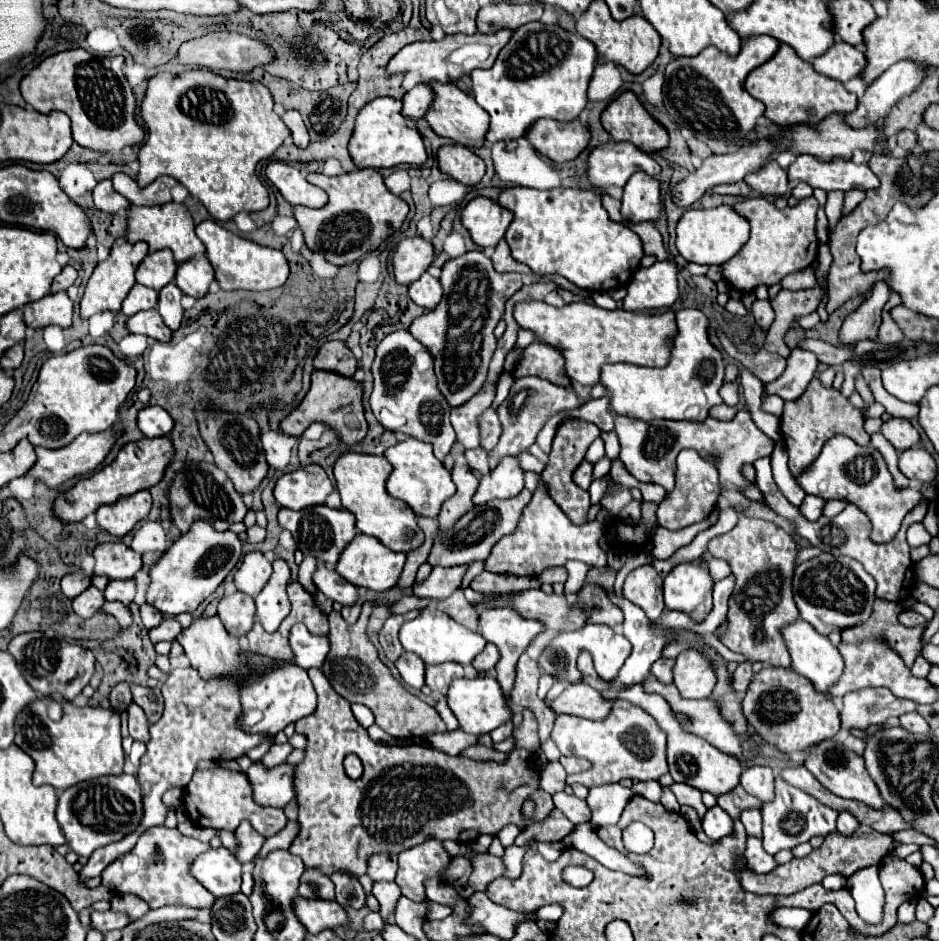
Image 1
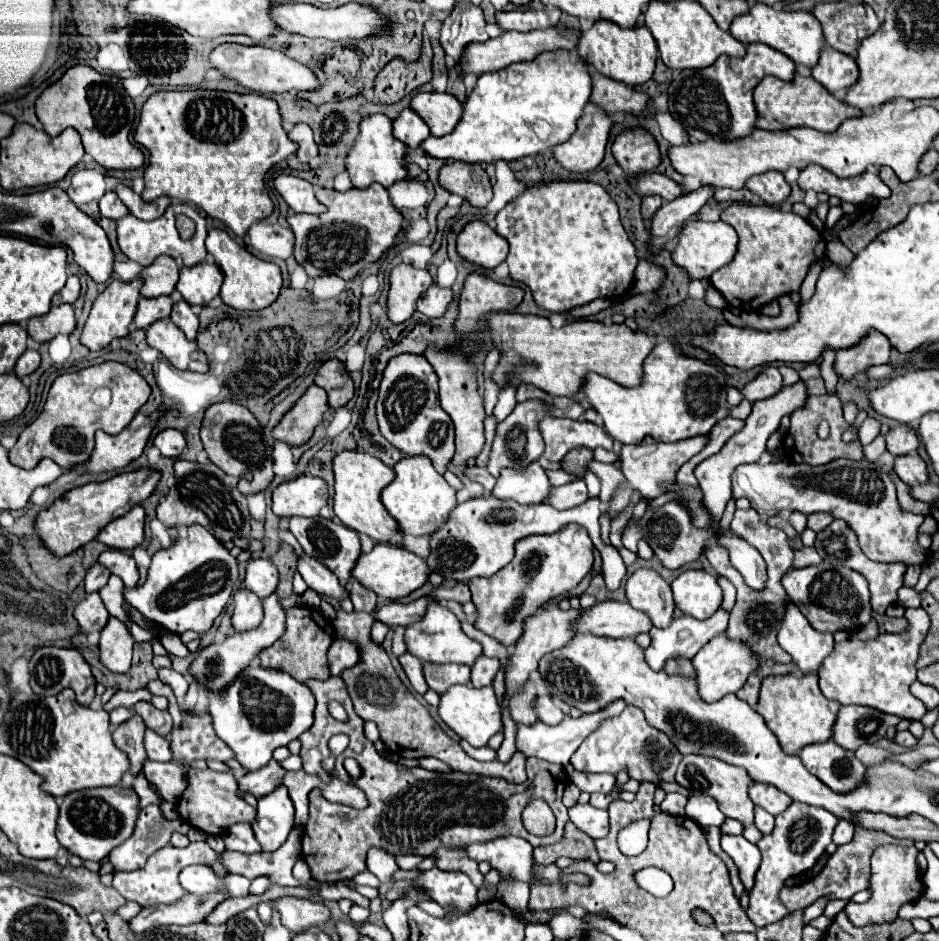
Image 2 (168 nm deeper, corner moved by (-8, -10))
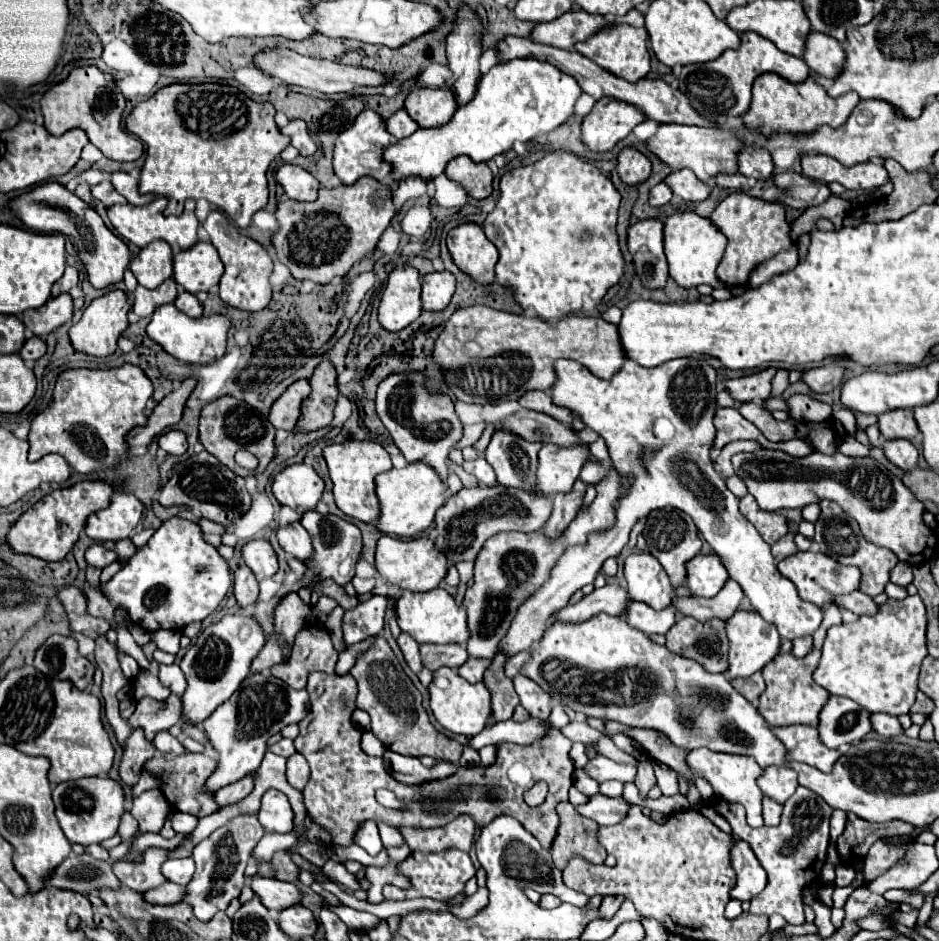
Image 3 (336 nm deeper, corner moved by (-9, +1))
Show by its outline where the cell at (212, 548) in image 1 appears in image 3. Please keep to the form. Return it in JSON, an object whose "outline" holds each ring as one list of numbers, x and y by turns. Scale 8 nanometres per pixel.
{"outline":[[172,517,156,529,146,547,138,549,112,581,102,585,102,591,116,607,126,609,130,619,142,629,180,631,188,623,202,621,214,613,230,587,232,571,228,561,204,539,200,525,182,517]]}

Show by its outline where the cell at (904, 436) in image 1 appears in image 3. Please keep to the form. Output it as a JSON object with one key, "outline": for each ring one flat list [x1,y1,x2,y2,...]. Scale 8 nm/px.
{"outline":[[890,411,878,417,878,427,884,439,912,439,918,433,918,425,912,411]]}

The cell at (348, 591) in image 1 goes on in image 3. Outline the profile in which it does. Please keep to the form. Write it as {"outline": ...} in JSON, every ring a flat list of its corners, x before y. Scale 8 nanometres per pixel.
{"outline":[[296,521,284,529,278,529,278,543,288,555,292,555,300,561,308,561,314,557,312,539,310,539,308,531,300,525,300,521]]}

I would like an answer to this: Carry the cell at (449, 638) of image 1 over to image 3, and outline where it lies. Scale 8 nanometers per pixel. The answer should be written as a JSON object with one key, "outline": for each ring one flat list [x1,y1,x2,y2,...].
{"outline":[[436,587,426,593,412,593,412,591,402,591,398,601,396,601,396,615,398,615,398,625,404,633,408,633,416,643,436,643,436,645,446,645,446,643,456,643,466,647,470,639,470,629,466,623,466,611,460,609,454,603,454,597]]}

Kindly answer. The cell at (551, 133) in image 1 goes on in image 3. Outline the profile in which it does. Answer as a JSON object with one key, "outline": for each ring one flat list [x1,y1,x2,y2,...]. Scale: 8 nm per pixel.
{"outline":[[602,97,596,101,594,109,584,117,580,125,580,139,584,147,594,153,610,151,644,119,644,113,638,111,634,105,612,97]]}

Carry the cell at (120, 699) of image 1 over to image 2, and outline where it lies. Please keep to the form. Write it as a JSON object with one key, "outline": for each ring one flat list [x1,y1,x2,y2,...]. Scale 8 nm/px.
{"outline":[[135,714,129,722,121,724,115,732,113,732,113,740,115,746,119,750,123,750,129,758,129,774,135,776,137,772,141,772,143,762,147,760,145,756,145,746,143,746,143,734,145,734,145,724,143,720]]}

